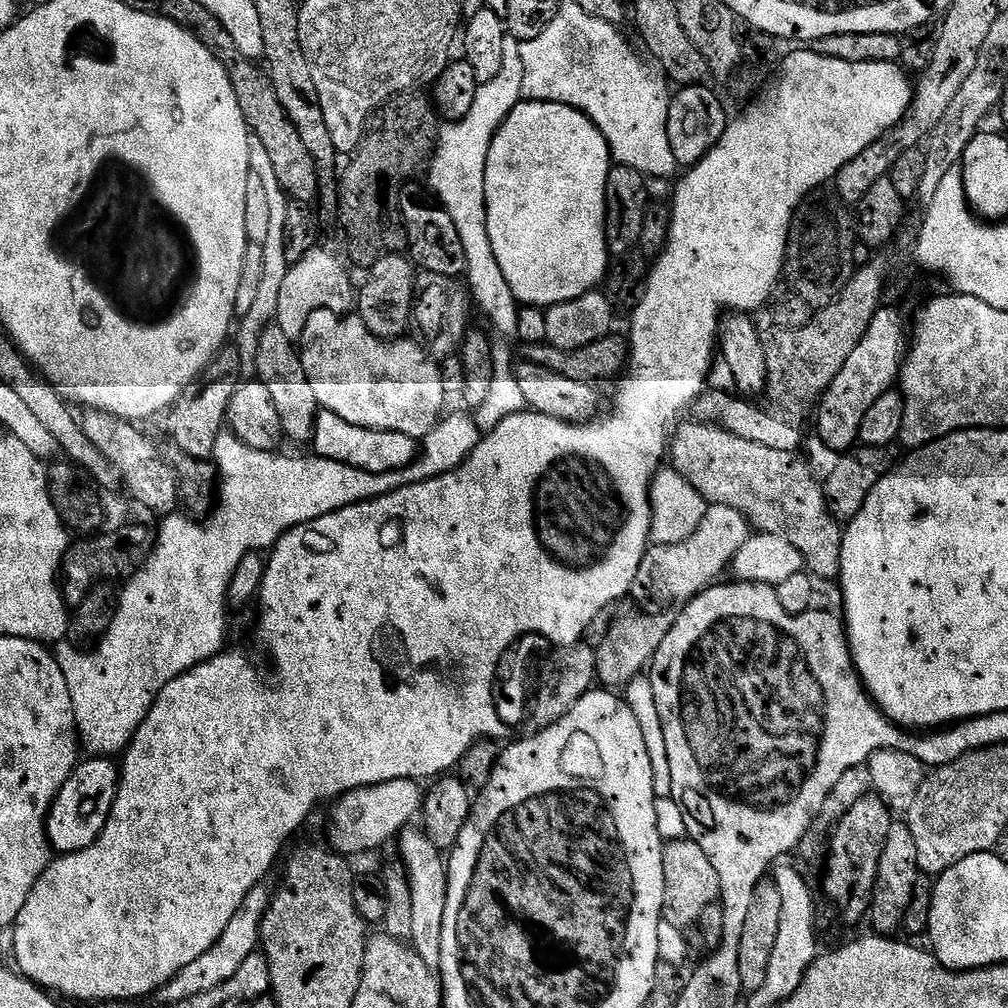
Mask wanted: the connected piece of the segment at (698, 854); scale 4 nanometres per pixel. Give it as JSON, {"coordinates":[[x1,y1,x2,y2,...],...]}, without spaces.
{"coordinates":[[687,838,667,841,664,845,662,870,664,871,663,923,683,929,699,925,706,906,715,904,720,899,718,870,714,870,710,858,706,858,702,846]]}

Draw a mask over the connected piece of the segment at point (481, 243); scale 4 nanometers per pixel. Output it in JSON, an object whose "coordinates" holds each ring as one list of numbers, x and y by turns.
{"coordinates":[[505,35,502,46,502,70,495,78,481,84,476,92,474,106,466,118,445,123,440,130,440,139,436,141,436,151,426,169,428,184,436,191,435,199,439,207,450,214,458,234,462,238,462,247,466,250,466,284,471,299,492,319,492,324,504,336,516,336,518,314,521,305,514,298,514,290,506,283,502,266,494,258,494,246,490,246,488,229,488,211,486,210,486,158,490,154,492,139,504,125,505,118,522,103,522,50,521,41]]}

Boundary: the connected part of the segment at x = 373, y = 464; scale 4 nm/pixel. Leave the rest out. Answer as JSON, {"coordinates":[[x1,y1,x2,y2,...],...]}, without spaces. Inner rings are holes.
{"coordinates":[[321,411,316,415,316,425,312,435,311,451,322,460,342,462,346,466,354,466,358,470,366,470,370,474,386,474,397,472,400,468,410,466,418,455,417,437,407,436,401,432,390,430,374,430,354,426,333,412]]}

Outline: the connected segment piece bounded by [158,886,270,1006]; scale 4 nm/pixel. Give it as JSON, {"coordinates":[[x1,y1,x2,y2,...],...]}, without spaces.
{"coordinates":[[261,886,250,890,250,894,242,902,238,914,234,914,234,918,230,918,230,923,226,925,226,930,222,930,222,938,218,938,218,942,214,942,214,946,210,946,210,950,206,950,206,954,202,954,202,958,190,962,190,966,186,966,186,970,180,970,178,974,174,974,174,978,170,978,168,985,160,989,158,999,162,1003,175,1006,178,1002,186,1002,198,994,205,993,206,990,214,990,214,986,222,986,222,982,230,982,230,978,234,978,234,974,238,974,242,962,246,962,246,958,250,958,250,954,258,951,260,923,266,914,270,899,269,889,266,889,267,887]]}

